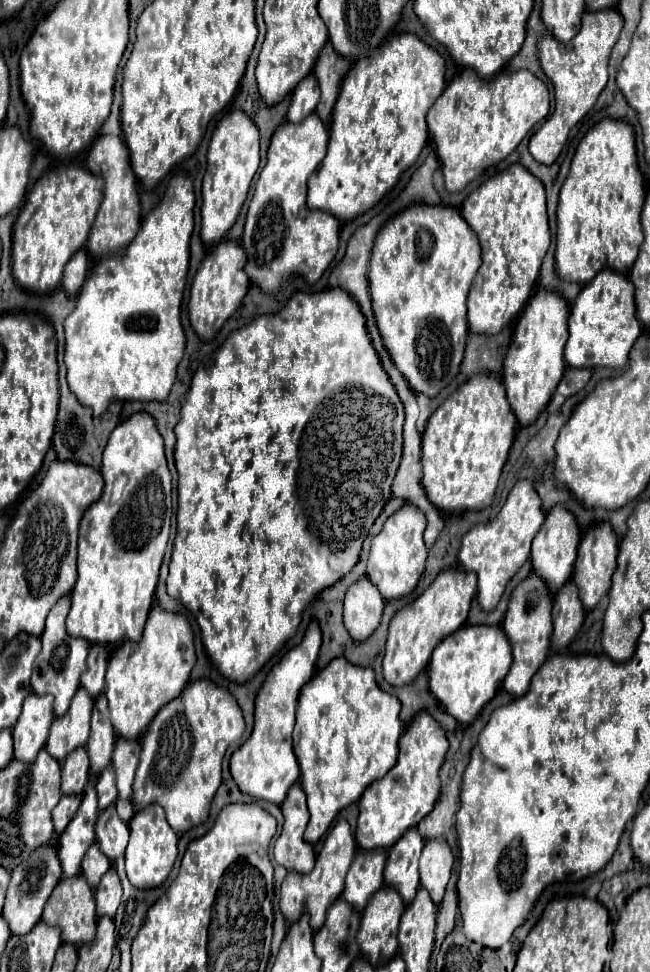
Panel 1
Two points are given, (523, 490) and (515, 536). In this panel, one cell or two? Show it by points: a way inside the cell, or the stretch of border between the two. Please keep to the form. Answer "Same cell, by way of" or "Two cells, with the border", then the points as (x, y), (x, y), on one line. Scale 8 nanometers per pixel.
Same cell, by way of (522, 505), (513, 526)

